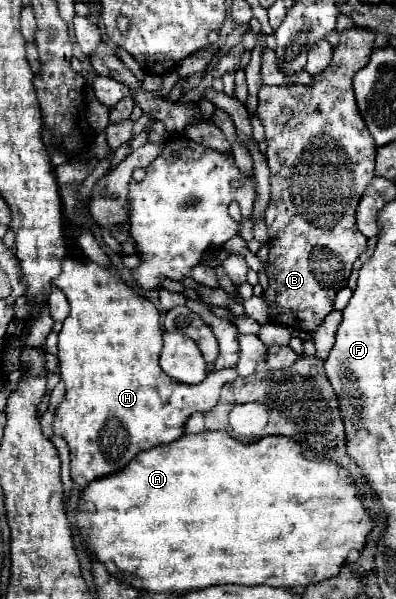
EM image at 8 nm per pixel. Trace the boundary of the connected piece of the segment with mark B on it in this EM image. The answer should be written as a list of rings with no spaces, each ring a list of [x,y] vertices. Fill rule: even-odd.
[[[350,28],[346,32],[340,34],[340,44],[334,50],[332,62],[330,66],[312,78],[310,84],[306,86],[260,86],[258,90],[258,118],[266,130],[266,160],[270,166],[270,202],[268,208],[264,212],[266,218],[266,228],[268,228],[268,246],[270,246],[270,254],[268,254],[268,266],[266,266],[266,274],[268,274],[268,288],[264,292],[264,300],[268,304],[268,316],[272,324],[284,324],[290,326],[294,330],[300,332],[314,332],[322,320],[334,310],[334,298],[338,294],[338,290],[342,290],[348,284],[348,276],[352,272],[352,264],[362,256],[362,252],[366,250],[366,236],[362,236],[362,232],[358,232],[356,228],[356,208],[358,208],[358,200],[362,198],[362,192],[366,190],[366,186],[370,184],[370,180],[376,176],[374,174],[374,156],[376,156],[376,144],[374,138],[370,136],[360,112],[358,112],[358,104],[354,100],[354,86],[352,86],[352,78],[354,74],[364,68],[370,60],[370,54],[374,50],[374,40],[376,34],[370,32],[368,28]],[[286,312],[290,312],[294,318],[280,318],[282,314],[286,316]]]

